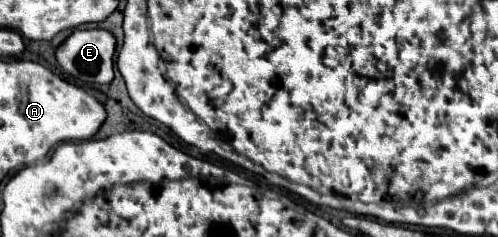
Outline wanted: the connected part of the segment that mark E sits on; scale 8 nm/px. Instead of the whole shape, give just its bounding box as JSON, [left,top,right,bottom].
[56,29,116,85]

